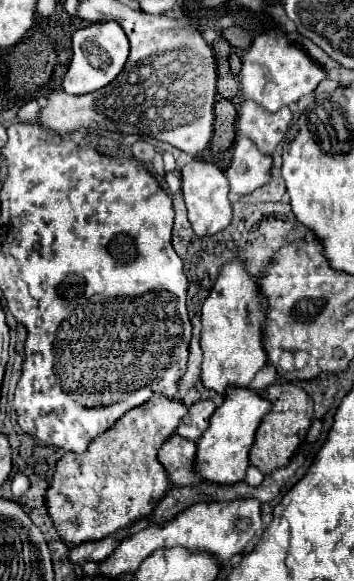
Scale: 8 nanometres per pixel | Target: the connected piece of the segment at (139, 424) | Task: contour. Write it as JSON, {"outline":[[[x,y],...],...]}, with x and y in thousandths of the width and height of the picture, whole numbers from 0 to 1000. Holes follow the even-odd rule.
{"outline":[[[435,678],[412,695],[373,702],[328,726],[328,757],[311,757],[305,740],[243,778],[186,781],[164,792],[153,826],[130,847],[130,867],[153,905],[192,936],[282,929],[373,905],[384,895],[418,892],[475,847],[480,826],[497,836],[559,836],[576,830],[548,806],[559,768],[492,747],[525,709],[531,699],[520,692]],[[446,775],[463,802],[446,795]]]}

